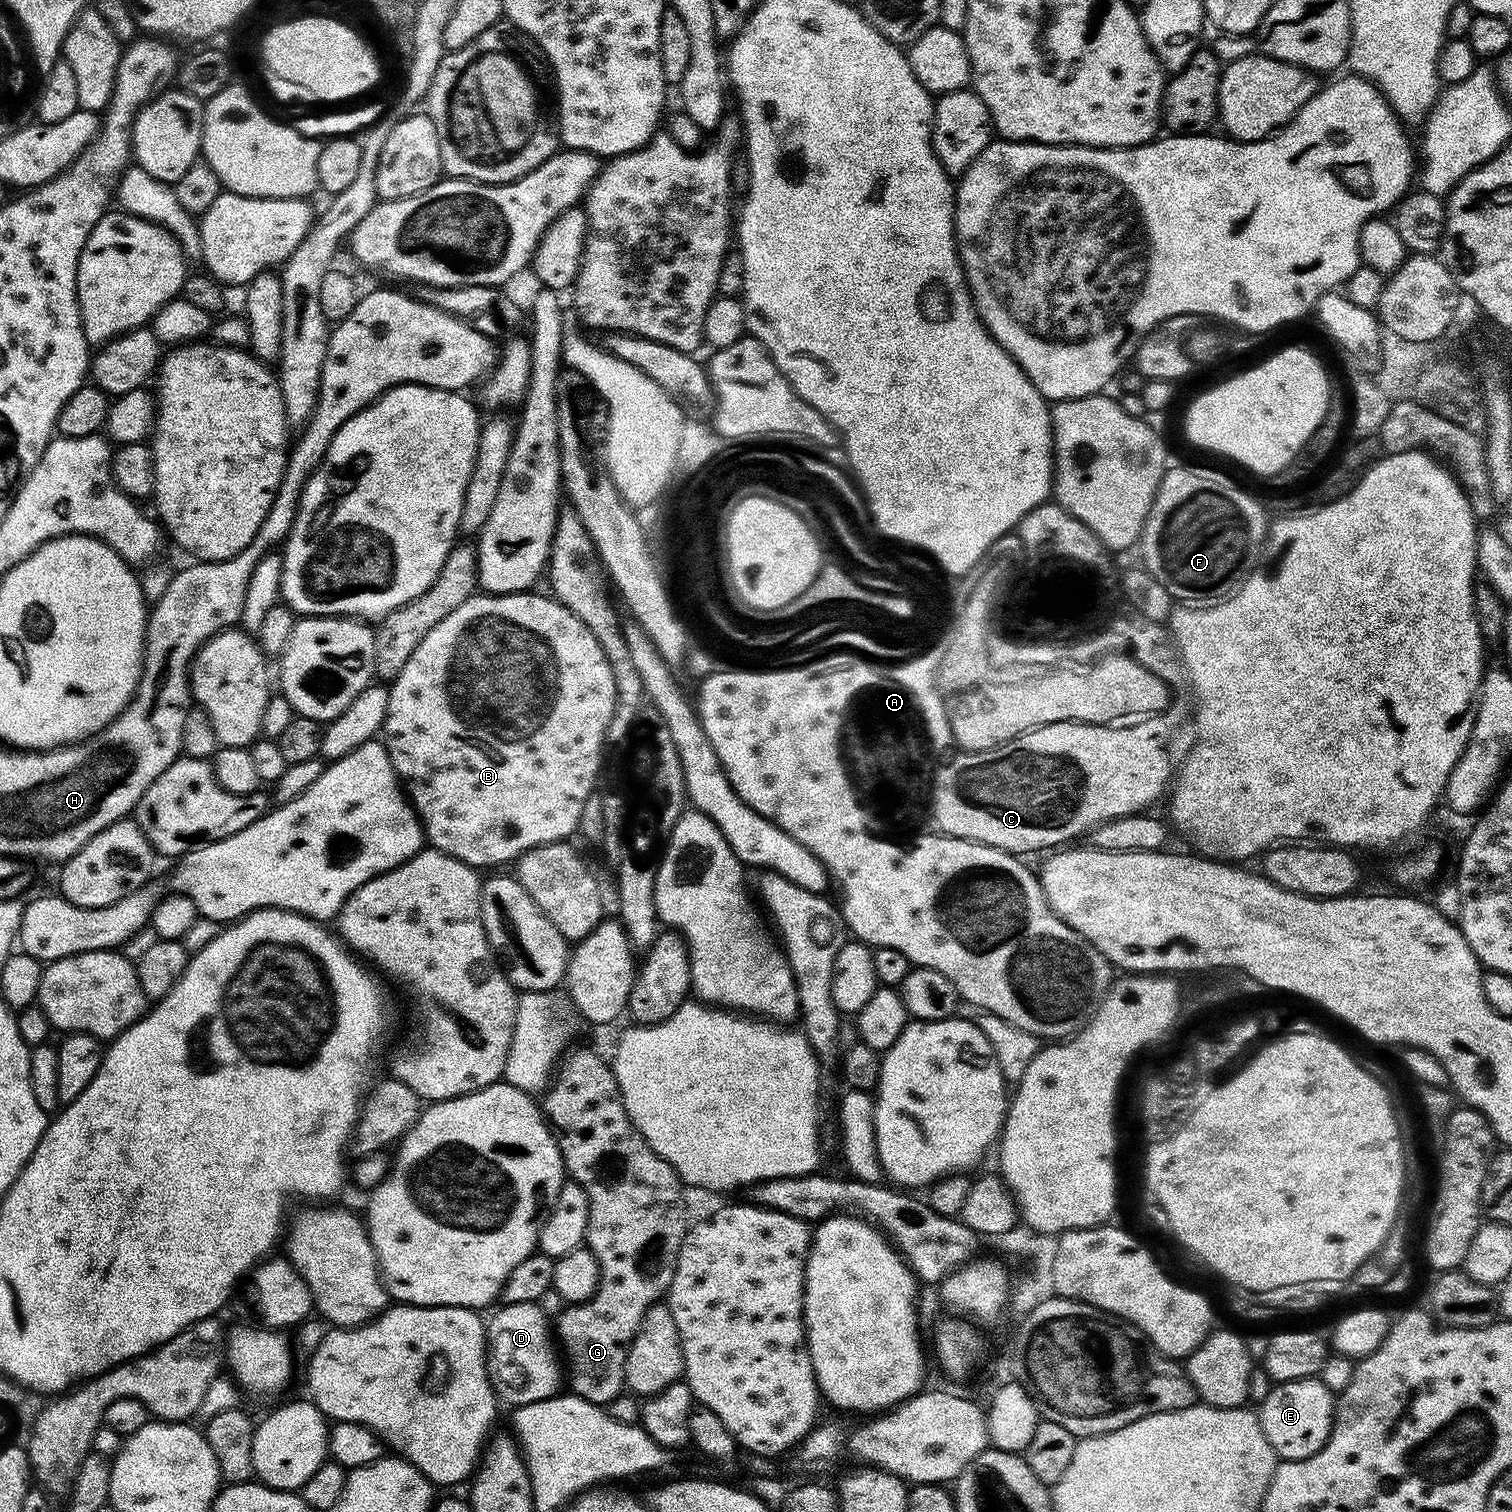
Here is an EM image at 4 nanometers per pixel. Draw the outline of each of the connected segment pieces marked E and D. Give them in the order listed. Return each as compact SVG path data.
M1319 1378L1285 1380L1273 1386L1270 1394L1266 1394L1266 1398L1259 1401L1258 1415L1262 1426L1262 1434L1266 1434L1266 1442L1270 1442L1270 1446L1281 1461L1305 1460L1314 1454L1318 1454L1318 1450L1324 1448L1324 1443L1328 1441L1328 1435L1332 1432L1334 1393L1326 1390L1326 1386Z
M539 1303L504 1304L500 1308L486 1324L489 1376L495 1382L493 1388L497 1399L501 1403L526 1408L532 1402L557 1395L561 1389L560 1380L562 1384L564 1372L561 1363L560 1366L558 1364L552 1326L547 1313Z

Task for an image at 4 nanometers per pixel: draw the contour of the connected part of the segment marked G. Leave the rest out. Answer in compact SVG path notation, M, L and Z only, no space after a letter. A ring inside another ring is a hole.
M574 1048L565 1051L559 1061L558 1071L543 1093L542 1111L560 1148L565 1173L571 1180L578 1182L582 1190L586 1190L590 1218L584 1238L586 1247L594 1254L600 1267L600 1285L589 1300L567 1305L555 1317L554 1332L559 1347L564 1347L563 1359L568 1359L566 1380L572 1383L571 1391L594 1404L608 1406L621 1395L620 1391L625 1391L624 1367L628 1348L648 1311L665 1299L668 1287L672 1284L680 1247L690 1229L690 1221L684 1209L685 1185L670 1162L662 1159L644 1141L626 1114L611 1063L588 1048Z

